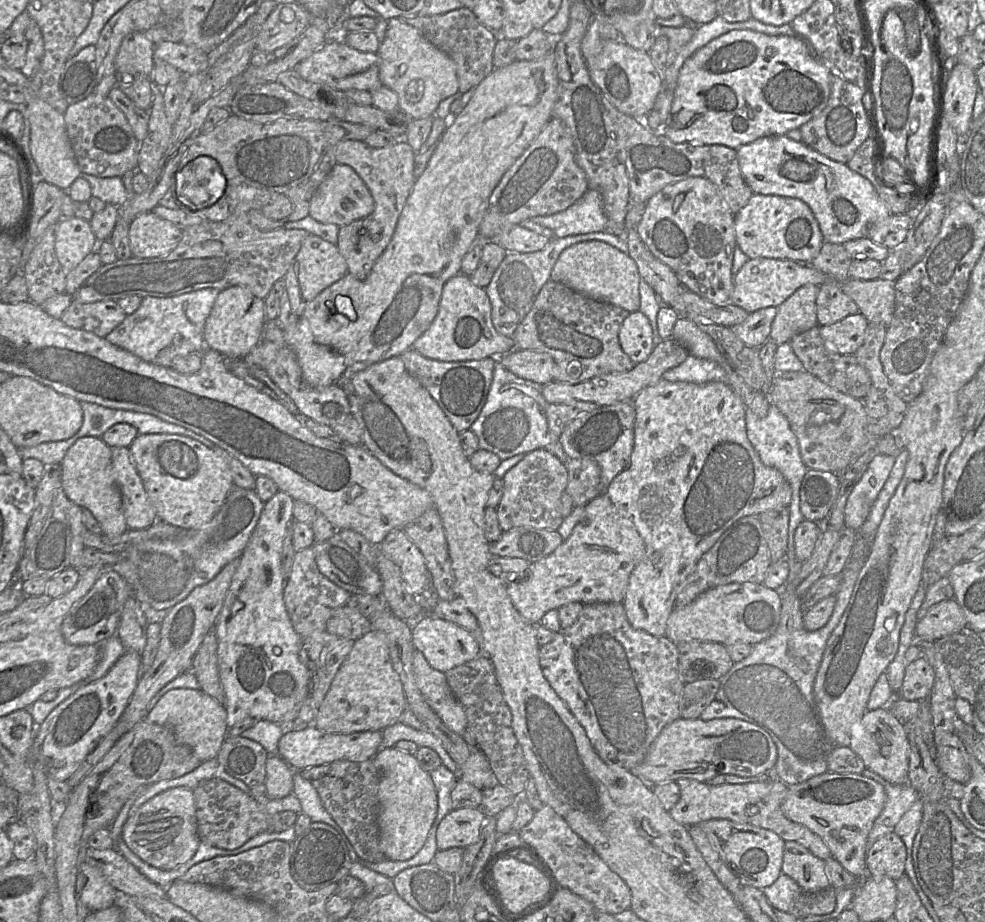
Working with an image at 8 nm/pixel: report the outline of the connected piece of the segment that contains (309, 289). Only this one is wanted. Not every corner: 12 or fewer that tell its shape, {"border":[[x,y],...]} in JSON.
{"border":[[309,234],[283,280],[292,312],[348,273],[335,244]]}

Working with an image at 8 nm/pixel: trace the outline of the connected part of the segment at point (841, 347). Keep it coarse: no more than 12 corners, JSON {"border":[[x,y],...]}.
{"border":[[858,312],[820,326],[832,350],[851,355],[864,343],[867,319]]}

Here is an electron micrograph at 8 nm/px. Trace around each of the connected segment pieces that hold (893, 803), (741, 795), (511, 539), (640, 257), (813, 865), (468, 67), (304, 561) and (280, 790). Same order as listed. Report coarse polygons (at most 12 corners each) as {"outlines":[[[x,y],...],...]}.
{"outlines":[[[868,769],[860,774],[883,785],[884,807],[868,834],[869,851],[920,798],[909,783],[891,784]],[[680,778],[669,810],[686,827],[749,823],[772,781],[711,785]],[[516,527],[491,543],[493,557],[530,563],[563,542],[557,530]],[[625,231],[628,254],[661,303],[676,300],[682,283],[641,240]],[[785,841],[782,873],[805,893],[831,886],[825,860]],[[471,9],[399,16],[455,62],[459,92],[494,70],[496,36]],[[294,553],[283,600],[297,634],[326,630],[352,594]],[[278,754],[266,761],[266,794],[293,792],[293,769]]]}

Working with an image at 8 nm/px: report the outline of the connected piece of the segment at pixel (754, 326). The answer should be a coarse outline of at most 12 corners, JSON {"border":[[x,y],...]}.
{"border":[[777,307],[749,313],[729,328],[747,346],[769,339]]}

